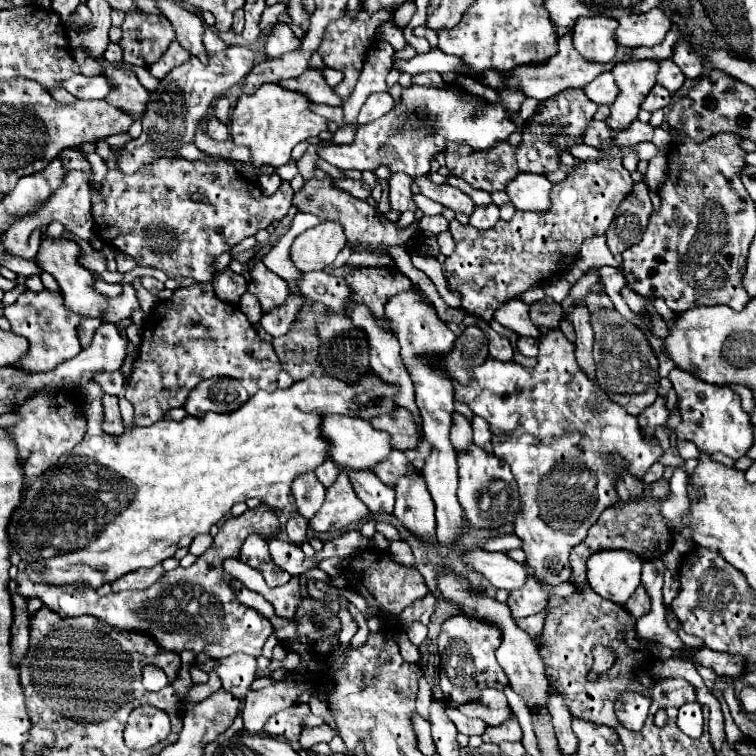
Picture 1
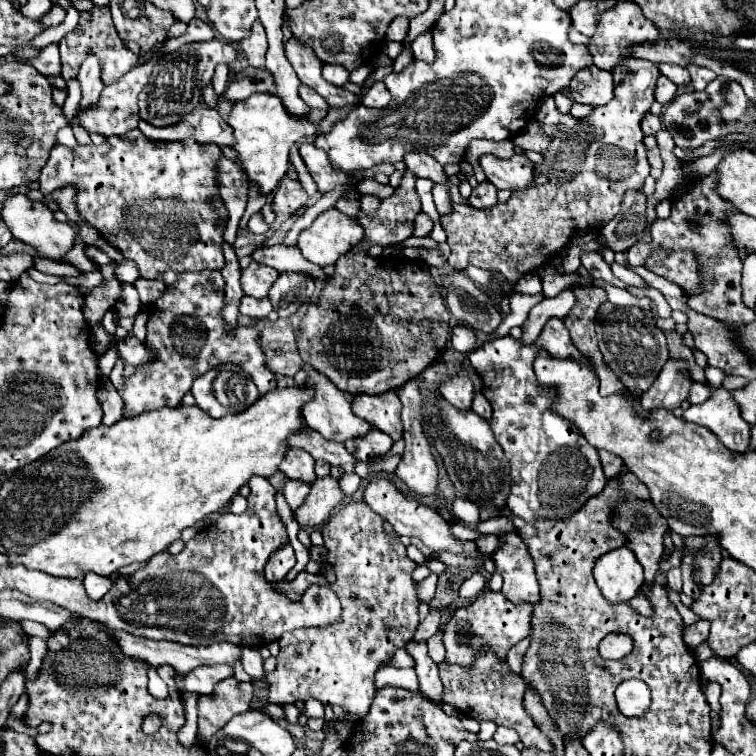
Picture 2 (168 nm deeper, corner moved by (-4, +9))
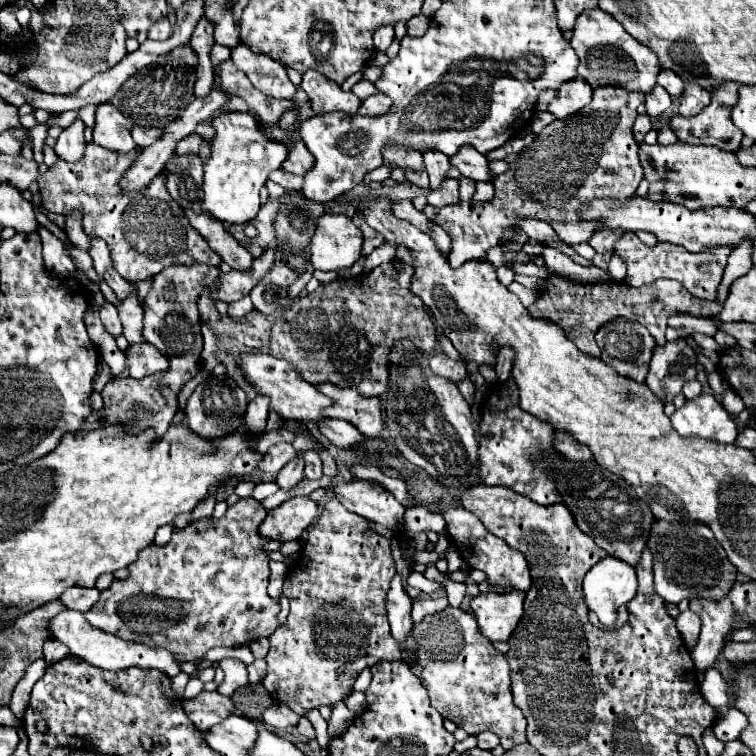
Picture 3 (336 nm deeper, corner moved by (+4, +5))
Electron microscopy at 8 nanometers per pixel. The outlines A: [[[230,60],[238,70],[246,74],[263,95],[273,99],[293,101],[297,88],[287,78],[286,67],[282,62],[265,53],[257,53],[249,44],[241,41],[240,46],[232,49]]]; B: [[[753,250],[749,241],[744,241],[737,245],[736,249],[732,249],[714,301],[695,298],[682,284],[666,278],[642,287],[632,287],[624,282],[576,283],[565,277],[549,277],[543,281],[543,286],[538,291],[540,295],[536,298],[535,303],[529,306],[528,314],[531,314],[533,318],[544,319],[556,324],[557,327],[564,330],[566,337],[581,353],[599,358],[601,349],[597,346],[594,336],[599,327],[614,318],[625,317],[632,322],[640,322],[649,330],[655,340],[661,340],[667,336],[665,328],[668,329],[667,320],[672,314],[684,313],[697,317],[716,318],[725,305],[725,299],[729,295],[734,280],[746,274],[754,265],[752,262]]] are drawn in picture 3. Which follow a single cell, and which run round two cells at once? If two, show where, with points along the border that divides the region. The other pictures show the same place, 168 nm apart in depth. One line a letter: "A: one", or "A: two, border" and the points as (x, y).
A: one
B: one

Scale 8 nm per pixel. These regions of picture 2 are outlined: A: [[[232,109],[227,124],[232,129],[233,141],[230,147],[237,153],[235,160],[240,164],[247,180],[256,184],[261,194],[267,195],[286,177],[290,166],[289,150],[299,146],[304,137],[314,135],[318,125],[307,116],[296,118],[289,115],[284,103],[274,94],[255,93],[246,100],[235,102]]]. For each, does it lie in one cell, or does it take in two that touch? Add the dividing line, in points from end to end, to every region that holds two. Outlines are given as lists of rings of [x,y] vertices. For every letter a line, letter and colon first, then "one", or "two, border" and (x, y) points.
A: one

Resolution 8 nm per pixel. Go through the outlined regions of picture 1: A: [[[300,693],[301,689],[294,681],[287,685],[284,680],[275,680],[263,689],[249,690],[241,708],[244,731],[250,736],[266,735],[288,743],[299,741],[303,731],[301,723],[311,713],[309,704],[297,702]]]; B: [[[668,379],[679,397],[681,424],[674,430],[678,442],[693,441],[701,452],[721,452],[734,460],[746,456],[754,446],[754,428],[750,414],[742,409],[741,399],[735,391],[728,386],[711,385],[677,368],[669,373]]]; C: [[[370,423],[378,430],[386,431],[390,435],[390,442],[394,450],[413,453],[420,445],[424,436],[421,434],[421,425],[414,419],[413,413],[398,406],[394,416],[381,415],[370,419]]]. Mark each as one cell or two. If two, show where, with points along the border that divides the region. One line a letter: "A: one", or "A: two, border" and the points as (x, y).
A: two, border (296, 703), (275, 712), (264, 723), (263, 734)
B: one
C: one

